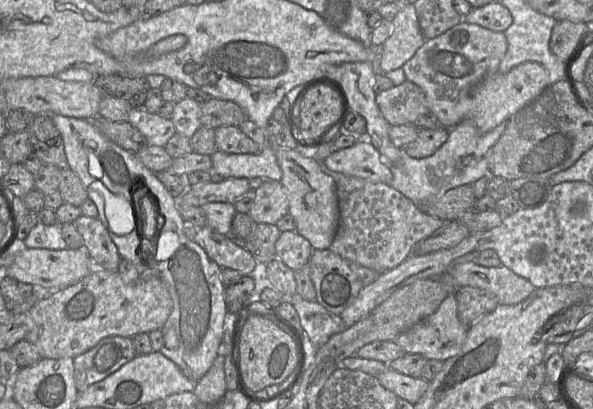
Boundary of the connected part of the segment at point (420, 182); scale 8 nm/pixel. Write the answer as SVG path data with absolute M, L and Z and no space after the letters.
M465 120L449 129L446 142L432 155L417 159L403 153L398 162L389 164L393 175L389 185L411 199L422 210L427 199L443 195L456 187L473 185L480 178L490 175L487 153L506 128L507 121L504 121L492 131L482 134L471 120Z

